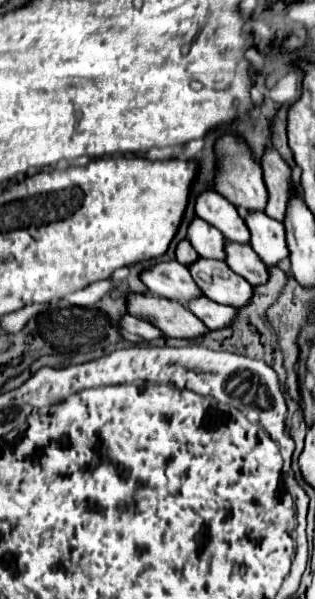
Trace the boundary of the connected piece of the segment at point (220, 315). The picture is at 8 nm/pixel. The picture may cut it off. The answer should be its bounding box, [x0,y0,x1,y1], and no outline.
[189,298,237,330]

